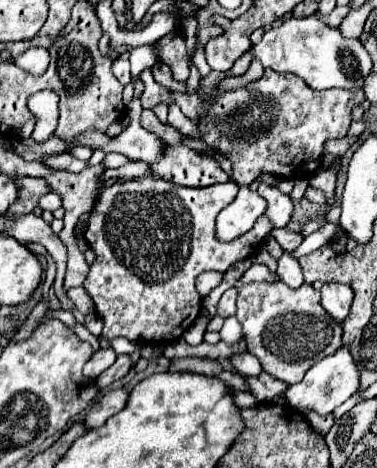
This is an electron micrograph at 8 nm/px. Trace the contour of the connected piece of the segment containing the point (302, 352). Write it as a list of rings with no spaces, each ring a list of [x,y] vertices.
[[[284,282],[246,284],[238,290],[236,318],[242,324],[248,352],[262,362],[268,374],[286,384],[302,380],[310,366],[342,346],[340,322],[326,314],[320,304],[320,292],[308,284],[302,284],[298,290],[288,288]]]

